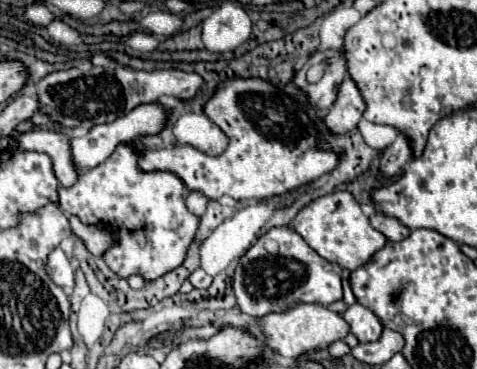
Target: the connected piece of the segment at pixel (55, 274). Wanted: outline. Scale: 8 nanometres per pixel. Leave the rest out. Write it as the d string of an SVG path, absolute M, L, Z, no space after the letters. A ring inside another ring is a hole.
M54 249L50 255L48 255L48 265L46 265L46 271L50 275L50 279L60 285L60 287L68 287L72 289L74 287L74 269L66 257L66 253L62 249Z

